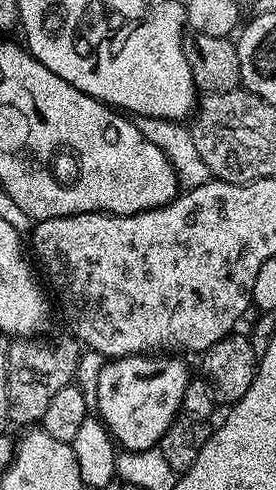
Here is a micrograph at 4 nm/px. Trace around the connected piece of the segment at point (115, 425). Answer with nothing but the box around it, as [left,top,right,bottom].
[95,355,191,452]

